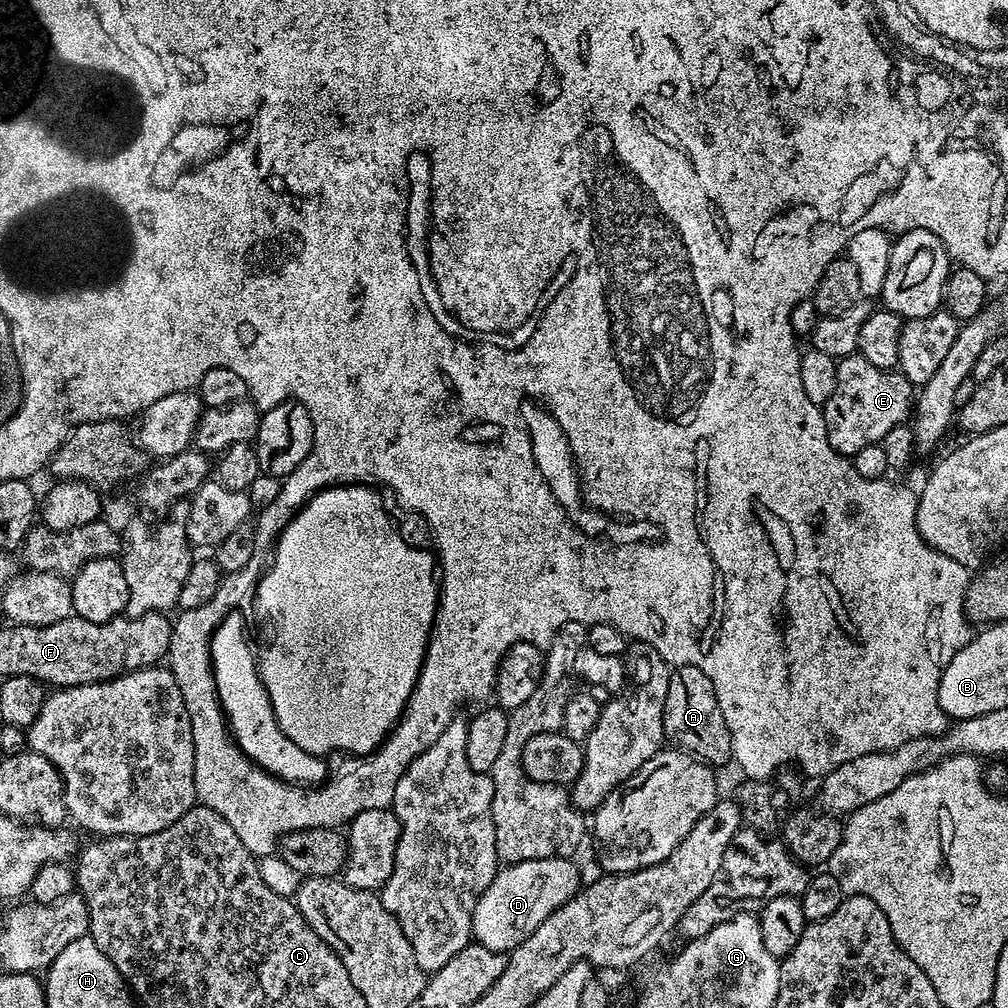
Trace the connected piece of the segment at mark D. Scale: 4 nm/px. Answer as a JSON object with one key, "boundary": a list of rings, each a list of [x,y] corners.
{"boundary":[[[551,856],[501,867],[472,911],[473,939],[487,949],[505,954],[519,946],[550,913],[579,892],[582,879],[573,862],[569,857]]]}

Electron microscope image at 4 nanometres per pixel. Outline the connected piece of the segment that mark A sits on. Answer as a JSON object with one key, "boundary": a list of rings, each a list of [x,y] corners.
{"boundary":[[[675,665],[669,671],[666,698],[664,699],[663,739],[679,751],[689,752],[697,760],[709,766],[729,763],[732,754],[732,739],[726,718],[718,706],[714,686],[698,666]]]}

